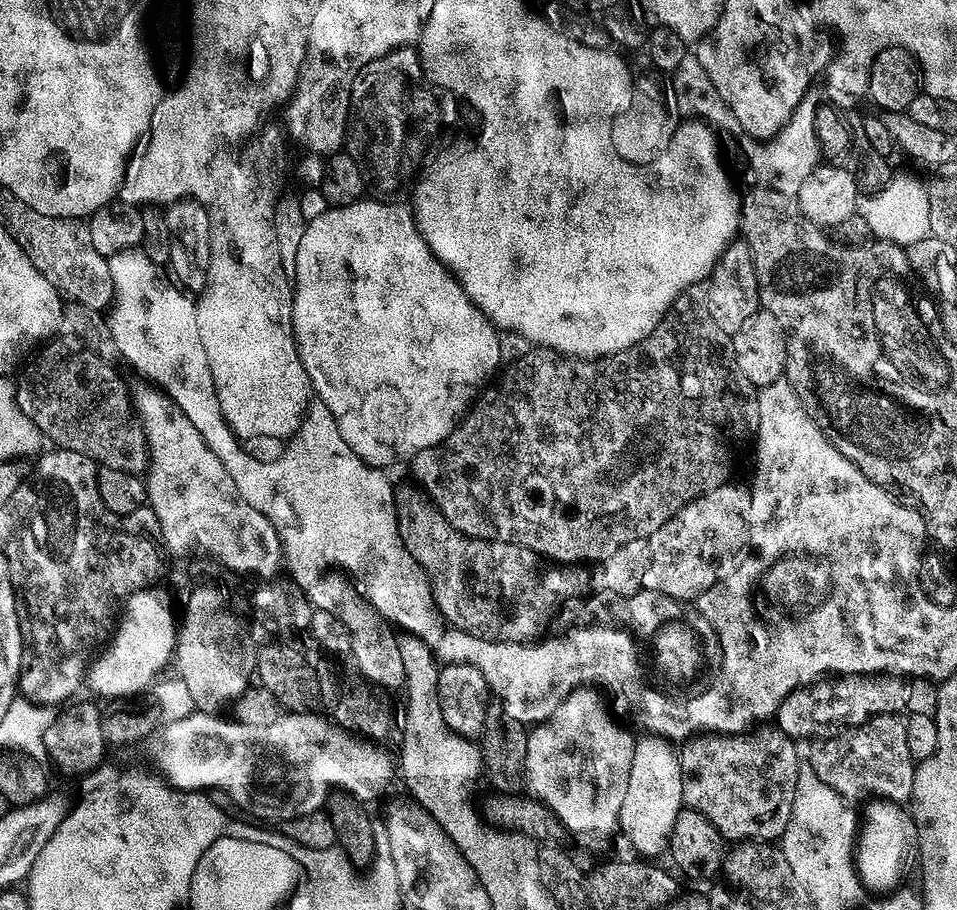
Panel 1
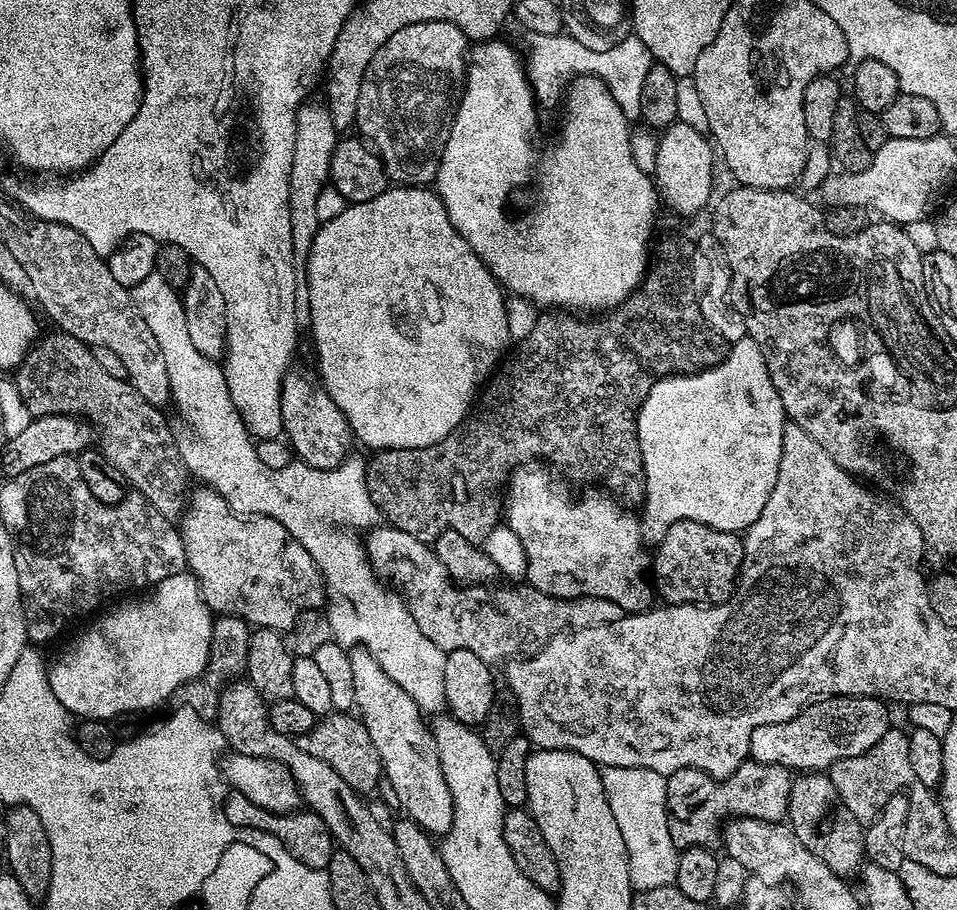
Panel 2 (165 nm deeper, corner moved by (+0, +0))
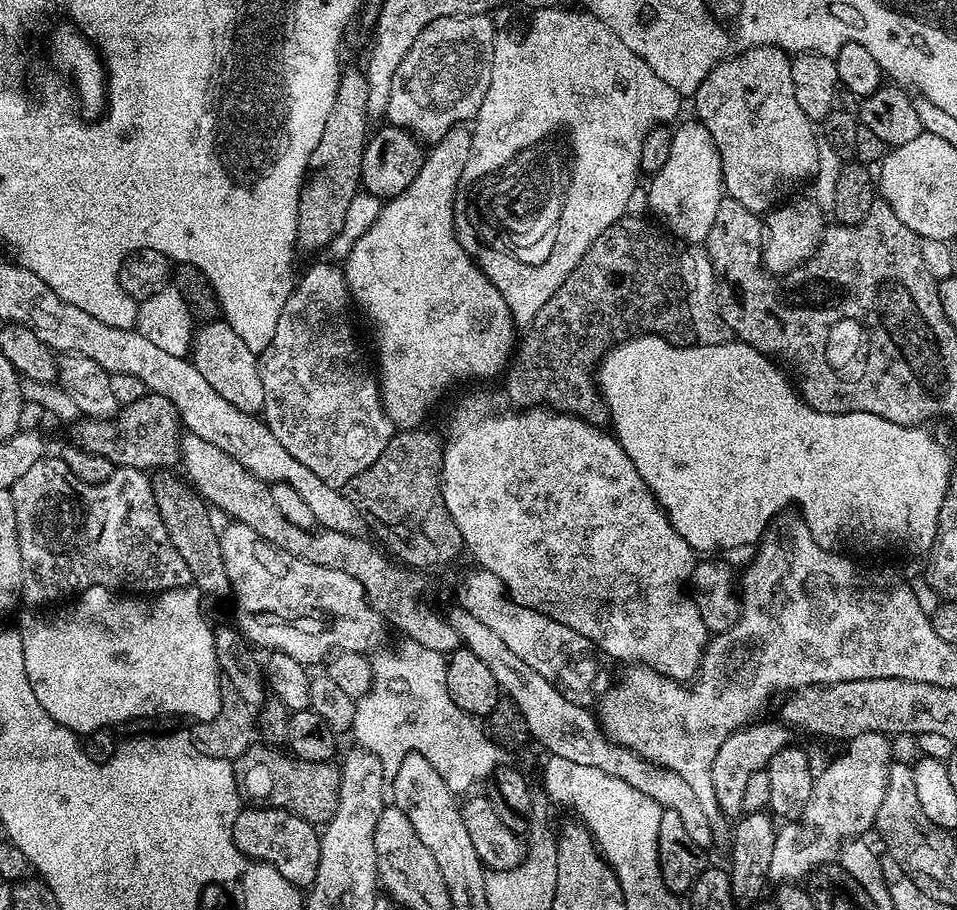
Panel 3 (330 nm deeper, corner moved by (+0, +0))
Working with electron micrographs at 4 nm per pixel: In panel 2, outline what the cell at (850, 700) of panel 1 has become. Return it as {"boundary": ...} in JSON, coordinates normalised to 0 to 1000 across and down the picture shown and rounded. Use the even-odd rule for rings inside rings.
{"boundary":[[[914,765],[858,767],[821,793],[792,798],[784,807],[782,830],[797,840],[815,840],[824,846],[868,845],[880,833],[892,833],[909,824],[928,804],[928,778],[925,770]]]}

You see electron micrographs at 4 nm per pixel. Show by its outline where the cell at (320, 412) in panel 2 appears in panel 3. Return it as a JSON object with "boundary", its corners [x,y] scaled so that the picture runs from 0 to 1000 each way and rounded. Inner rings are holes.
{"boundary":[[[342,289],[328,291],[315,308],[312,304],[303,327],[299,327],[299,336],[295,336],[290,363],[286,363],[286,371],[282,371],[276,386],[271,388],[270,399],[276,434],[274,460],[282,477],[286,477],[316,512],[332,521],[336,530],[358,537],[366,525],[378,521],[378,516],[403,495],[403,486],[408,486],[412,477],[412,467],[397,441],[394,414],[390,405],[388,409],[380,401],[380,391],[364,348],[366,322],[359,300],[350,289]]]}

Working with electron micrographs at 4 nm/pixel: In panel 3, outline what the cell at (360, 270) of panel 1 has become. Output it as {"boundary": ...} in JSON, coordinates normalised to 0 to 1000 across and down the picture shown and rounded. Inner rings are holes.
{"boundary":[[[485,138],[471,141],[457,158],[450,159],[446,164],[441,178],[441,187],[437,187],[437,196],[433,196],[433,200],[428,200],[428,204],[424,204],[424,209],[420,209],[418,215],[404,221],[398,227],[395,240],[391,241],[391,246],[370,266],[369,274],[366,275],[357,290],[357,298],[364,311],[367,329],[371,333],[372,330],[376,333],[377,341],[385,343],[386,354],[393,359],[393,396],[397,399],[397,409],[395,404],[397,441],[401,444],[401,449],[404,451],[411,467],[417,468],[422,473],[442,467],[444,465],[442,462],[446,459],[447,452],[463,437],[464,430],[467,426],[472,426],[475,422],[483,421],[484,418],[510,418],[513,413],[520,412],[521,409],[524,412],[530,405],[533,392],[537,387],[537,374],[535,378],[537,357],[533,341],[529,336],[529,327],[525,327],[520,314],[516,314],[516,310],[512,310],[512,305],[508,305],[508,301],[493,287],[491,279],[487,279],[487,275],[479,266],[476,254],[474,253],[476,205],[492,168],[493,147]]]}

